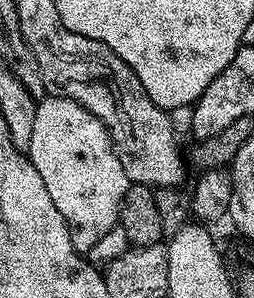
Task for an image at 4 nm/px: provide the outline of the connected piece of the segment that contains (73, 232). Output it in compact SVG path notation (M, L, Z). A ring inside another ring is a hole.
M47 95L36 104L33 115L33 139L25 151L31 158L33 167L37 167L37 175L45 182L53 204L61 213L61 219L69 227L69 235L73 239L73 247L78 253L86 255L104 235L119 225L119 208L128 187L128 179L121 167L121 159L107 129L86 105L78 105L72 97Z

